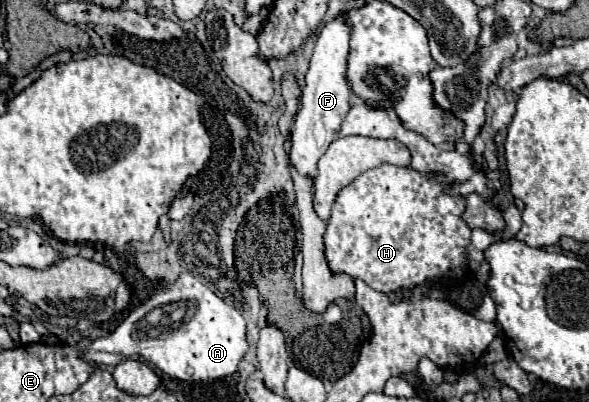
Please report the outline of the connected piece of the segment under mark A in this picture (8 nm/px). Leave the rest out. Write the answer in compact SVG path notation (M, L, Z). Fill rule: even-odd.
M184 273L180 275L178 281L174 281L168 287L158 289L156 293L150 295L148 301L140 303L132 313L122 321L122 325L100 339L92 339L90 345L82 351L80 359L90 361L90 363L104 363L104 365L118 365L124 361L128 355L142 355L148 363L156 365L162 373L180 379L180 381L214 381L226 375L234 375L238 371L238 363L248 351L248 341L246 341L246 321L244 317L224 303L218 295L214 295L206 285L202 285L194 275Z

